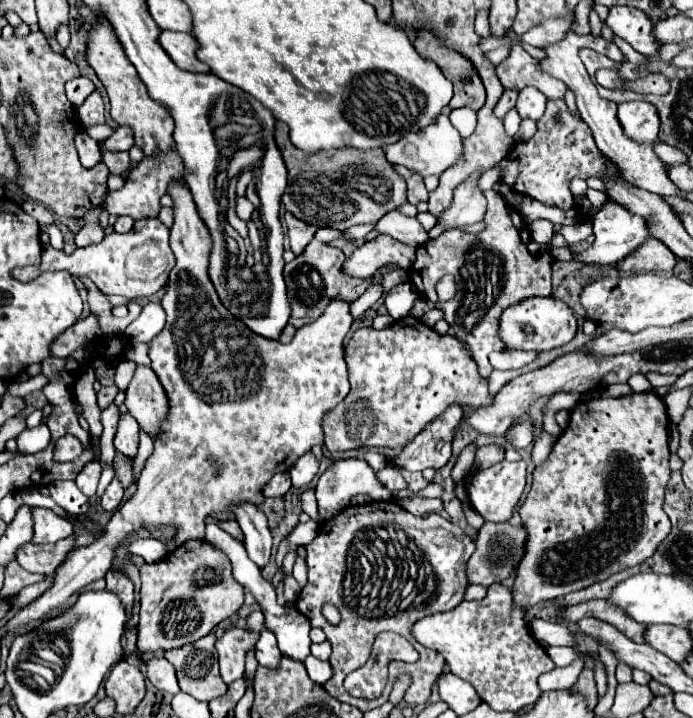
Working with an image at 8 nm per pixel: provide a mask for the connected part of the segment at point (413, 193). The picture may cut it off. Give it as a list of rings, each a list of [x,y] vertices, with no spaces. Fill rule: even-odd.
[[[396,165],[394,169],[396,169],[396,171],[406,179],[406,183],[408,183],[408,201],[410,201],[410,203],[418,205],[420,201],[426,201],[426,199],[428,199],[428,191],[426,191],[426,187],[424,187],[424,179],[422,179],[418,173],[414,173],[414,171],[410,171],[410,169],[402,167],[402,165]]]

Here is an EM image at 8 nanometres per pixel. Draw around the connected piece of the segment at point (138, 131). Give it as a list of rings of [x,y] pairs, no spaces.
[[[100,15],[98,23],[90,29],[88,41],[86,41],[86,61],[96,71],[98,79],[106,87],[108,99],[110,99],[110,115],[118,125],[128,125],[134,131],[136,145],[146,155],[156,155],[160,151],[170,151],[174,145],[172,131],[174,131],[174,119],[162,103],[154,103],[146,91],[146,85],[138,77],[134,65],[128,61],[122,45],[118,43],[118,37],[114,35],[114,27],[110,27]]]

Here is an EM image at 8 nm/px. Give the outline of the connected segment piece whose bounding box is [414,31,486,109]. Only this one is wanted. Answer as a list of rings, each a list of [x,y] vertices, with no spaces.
[[[418,31],[414,47],[420,55],[430,57],[444,73],[444,77],[454,83],[454,97],[450,107],[472,107],[480,109],[486,99],[486,89],[480,75],[474,71],[474,65],[464,55],[450,51],[438,37],[430,31]]]

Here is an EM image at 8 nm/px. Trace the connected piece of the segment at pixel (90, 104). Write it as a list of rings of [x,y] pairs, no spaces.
[[[94,91],[80,107],[76,107],[76,117],[84,127],[104,123],[104,101],[98,91]]]

